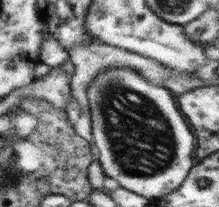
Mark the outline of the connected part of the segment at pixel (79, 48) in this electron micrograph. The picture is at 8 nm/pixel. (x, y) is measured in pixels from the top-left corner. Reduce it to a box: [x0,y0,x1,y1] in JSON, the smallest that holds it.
[67,41,170,114]

